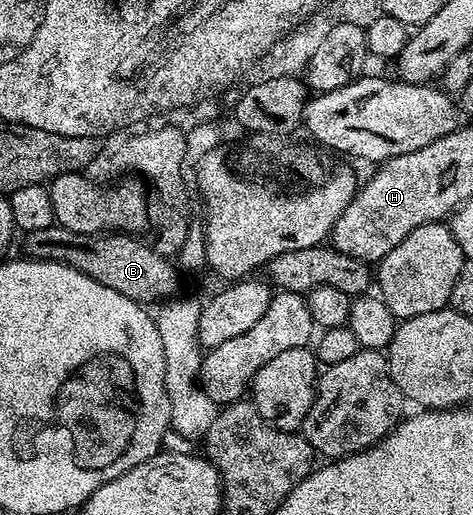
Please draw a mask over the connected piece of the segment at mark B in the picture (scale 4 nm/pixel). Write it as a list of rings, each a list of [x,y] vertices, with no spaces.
[[[53,226],[46,230],[34,230],[27,233],[24,239],[23,255],[29,260],[53,260],[66,266],[74,266],[82,274],[118,290],[136,304],[145,306],[159,305],[173,299],[180,291],[181,273],[177,265],[167,256],[156,252],[151,243],[143,244],[140,238],[132,234],[78,234]]]

